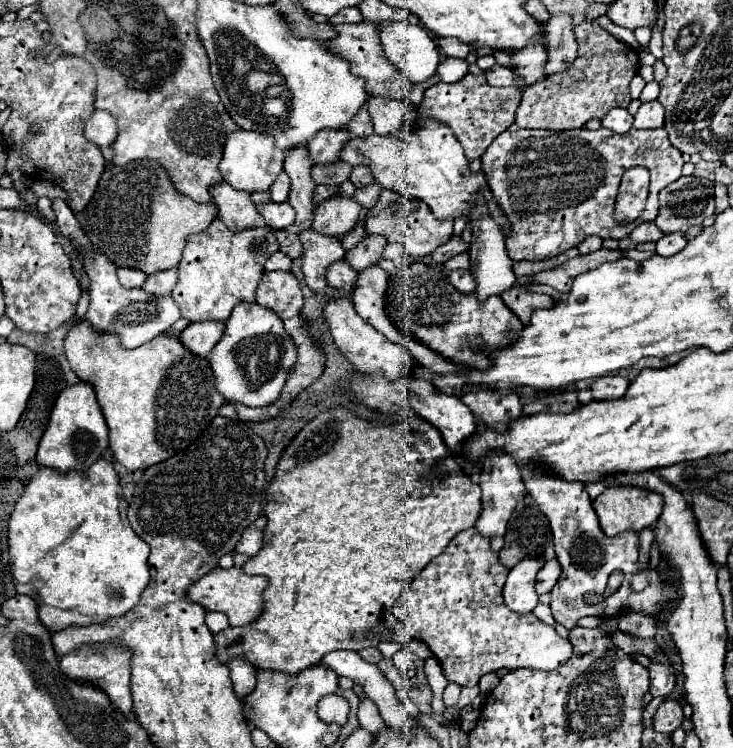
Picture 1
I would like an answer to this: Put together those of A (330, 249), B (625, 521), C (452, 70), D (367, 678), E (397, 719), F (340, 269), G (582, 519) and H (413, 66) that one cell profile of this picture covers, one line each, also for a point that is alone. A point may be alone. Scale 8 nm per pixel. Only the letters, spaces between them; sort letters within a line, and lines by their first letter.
A
B
C
D E
F
G
H

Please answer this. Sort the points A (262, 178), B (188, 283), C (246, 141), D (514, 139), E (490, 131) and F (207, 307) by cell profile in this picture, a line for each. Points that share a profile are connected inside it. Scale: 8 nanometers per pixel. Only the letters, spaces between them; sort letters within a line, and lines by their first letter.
A C
B F
D
E

